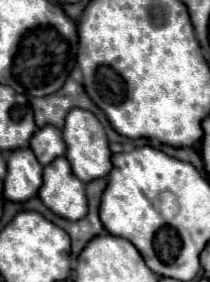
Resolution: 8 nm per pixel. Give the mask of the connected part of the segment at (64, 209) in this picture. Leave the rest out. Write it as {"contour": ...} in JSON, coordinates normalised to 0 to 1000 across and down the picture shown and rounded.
{"contour":[[[295,553],[210,596],[210,652],[181,695],[267,766],[343,787],[400,773],[419,752],[400,645],[352,624],[333,582]]]}

